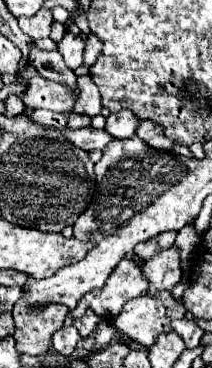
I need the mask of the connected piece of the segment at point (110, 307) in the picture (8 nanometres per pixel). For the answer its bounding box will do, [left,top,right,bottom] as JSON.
[71,258,147,318]

